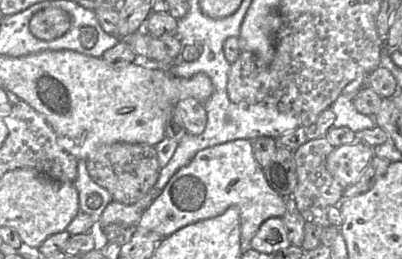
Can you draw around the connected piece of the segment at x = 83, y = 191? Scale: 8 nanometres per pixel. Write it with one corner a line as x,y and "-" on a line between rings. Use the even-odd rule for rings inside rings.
86,159
78,161
78,173
74,184
78,190
80,210
94,216
99,216
100,218
113,199
107,189
99,186
93,181
87,169
-
93,194
98,194
102,198
102,203
97,209
92,209
89,206
89,200

